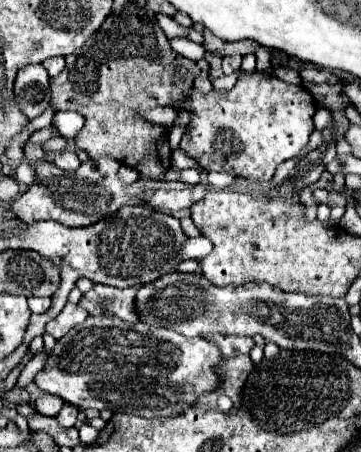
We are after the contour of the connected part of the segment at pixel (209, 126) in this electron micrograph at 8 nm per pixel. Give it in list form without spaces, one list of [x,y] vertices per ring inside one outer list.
[[[254,71],[240,77],[230,91],[212,89],[210,93],[202,93],[192,87],[186,99],[180,101],[176,111],[190,113],[190,123],[182,135],[180,149],[196,163],[200,163],[200,167],[204,167],[206,171],[234,171],[240,177],[270,181],[278,165],[296,157],[308,143],[314,131],[312,115],[316,113],[316,101],[302,85],[286,83],[272,73]]]

